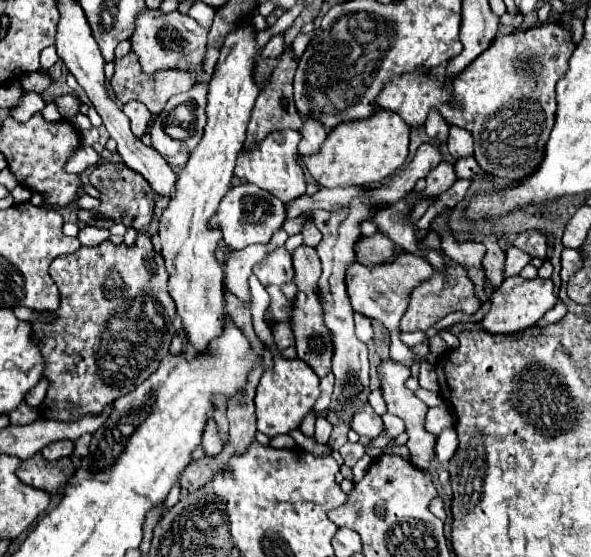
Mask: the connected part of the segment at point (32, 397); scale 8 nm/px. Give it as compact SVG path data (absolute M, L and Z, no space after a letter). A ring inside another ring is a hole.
M42 379L36 387L32 387L28 393L26 393L26 403L28 403L28 407L32 407L32 409L36 409L40 403L42 403L42 399L44 399L44 393L46 393L46 387L48 387L48 383L46 383L46 379Z

